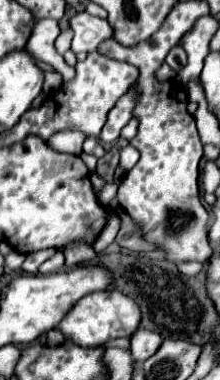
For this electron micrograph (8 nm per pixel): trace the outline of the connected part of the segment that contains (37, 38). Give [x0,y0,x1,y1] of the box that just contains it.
[25,18,73,79]

